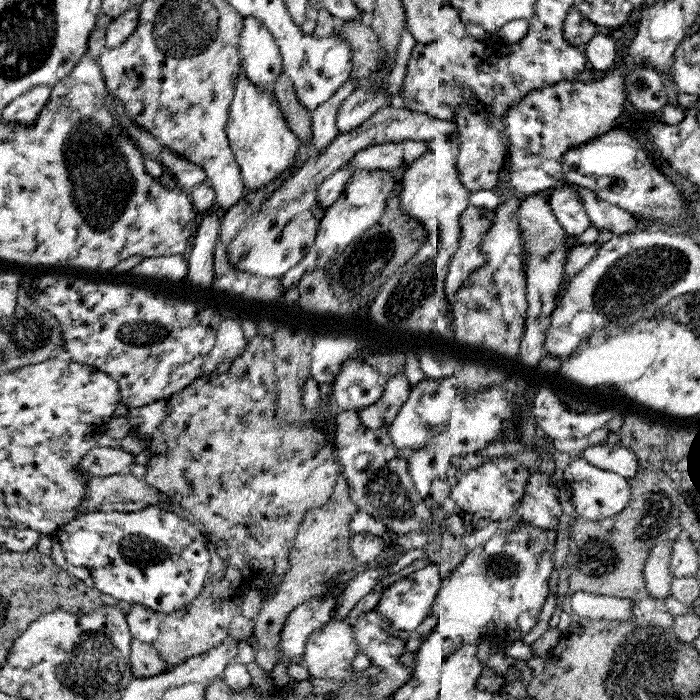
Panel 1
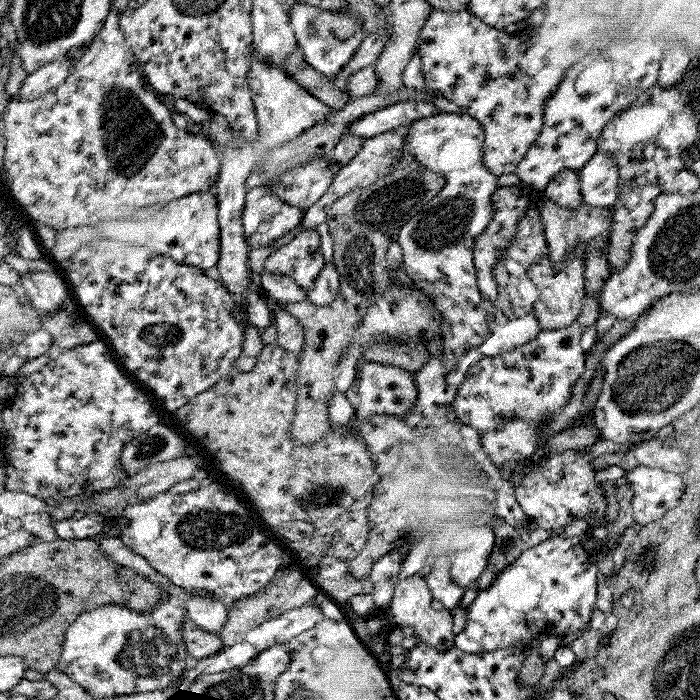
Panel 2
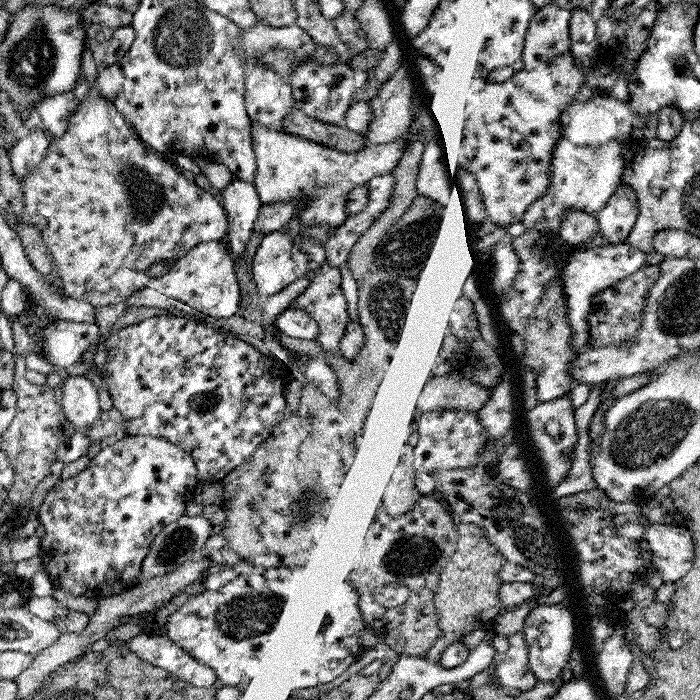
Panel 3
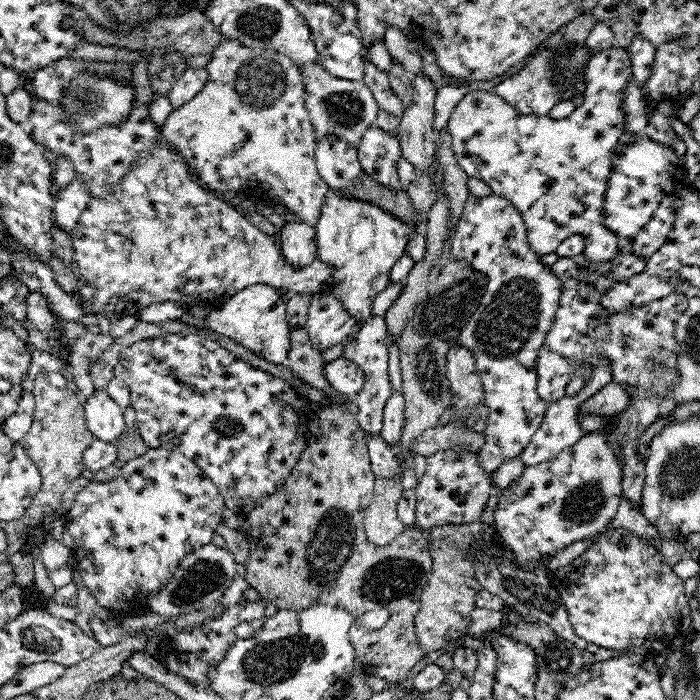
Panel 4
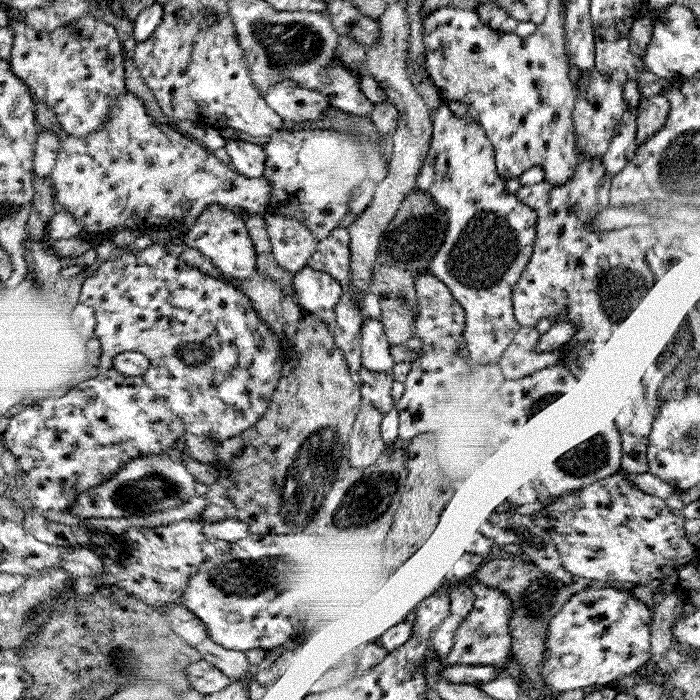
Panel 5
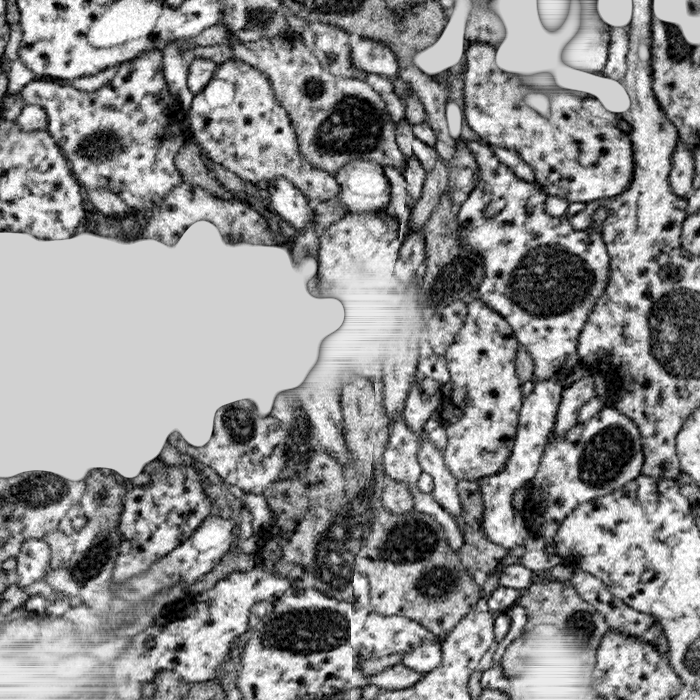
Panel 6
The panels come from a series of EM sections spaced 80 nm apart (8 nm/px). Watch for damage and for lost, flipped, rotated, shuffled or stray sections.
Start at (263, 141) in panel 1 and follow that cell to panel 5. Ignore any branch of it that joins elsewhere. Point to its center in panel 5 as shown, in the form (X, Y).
(309, 170)

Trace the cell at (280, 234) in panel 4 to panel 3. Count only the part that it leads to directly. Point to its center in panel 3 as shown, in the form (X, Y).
(243, 203)

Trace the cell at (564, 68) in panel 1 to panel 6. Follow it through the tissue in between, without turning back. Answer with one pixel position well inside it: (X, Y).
(574, 144)

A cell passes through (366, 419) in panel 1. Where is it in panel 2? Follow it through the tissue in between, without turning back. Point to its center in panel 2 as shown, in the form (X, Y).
(437, 241)

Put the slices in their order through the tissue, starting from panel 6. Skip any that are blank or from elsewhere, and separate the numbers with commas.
6, 5, 4, 3, 2, 1

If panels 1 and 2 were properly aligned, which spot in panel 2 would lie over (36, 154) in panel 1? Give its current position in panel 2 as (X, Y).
(63, 116)

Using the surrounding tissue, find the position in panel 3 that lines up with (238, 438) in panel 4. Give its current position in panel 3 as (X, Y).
(210, 412)

